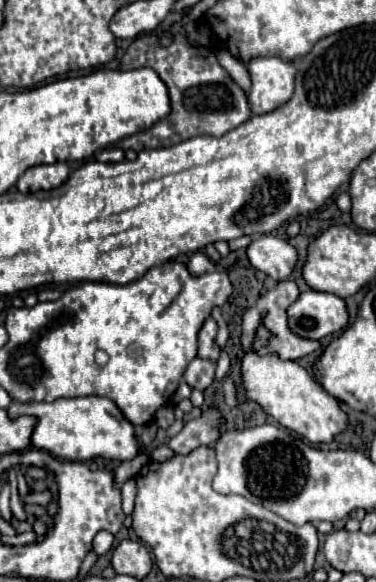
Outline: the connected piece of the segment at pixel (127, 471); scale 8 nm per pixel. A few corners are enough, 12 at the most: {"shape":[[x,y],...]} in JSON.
{"shape":[[140,454],[122,462],[114,472],[114,484],[122,486],[146,464],[148,456]]}

